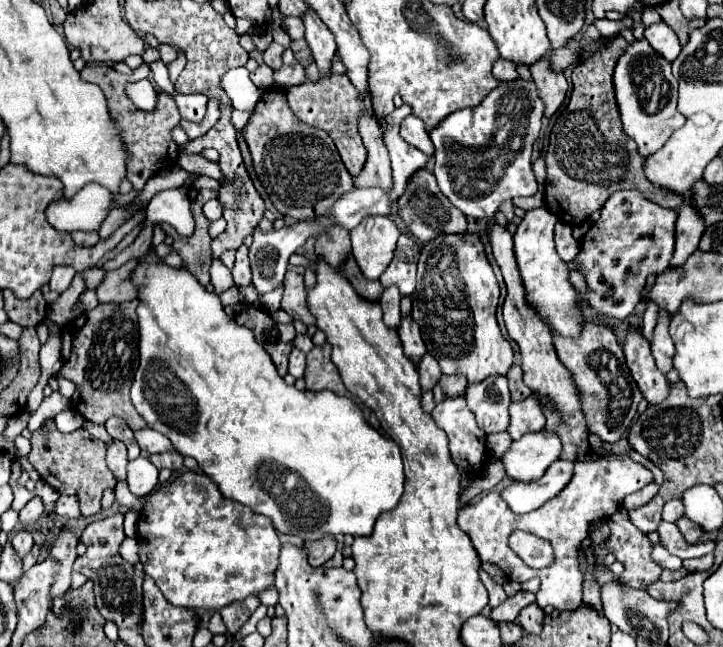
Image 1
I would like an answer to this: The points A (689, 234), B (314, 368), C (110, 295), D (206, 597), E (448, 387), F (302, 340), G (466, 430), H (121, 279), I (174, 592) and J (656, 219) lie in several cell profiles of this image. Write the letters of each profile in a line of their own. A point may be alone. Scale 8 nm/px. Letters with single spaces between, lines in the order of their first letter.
A
B
C H
D I
E
F
G
J

